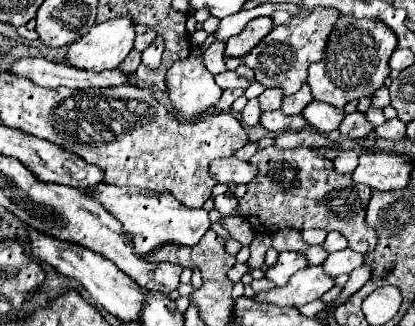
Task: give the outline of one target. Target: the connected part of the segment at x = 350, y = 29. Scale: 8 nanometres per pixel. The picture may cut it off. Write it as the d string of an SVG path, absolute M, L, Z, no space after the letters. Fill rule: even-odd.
M339 17L335 31L329 35L325 57L309 67L307 83L313 99L333 107L345 107L351 101L371 97L389 77L389 57L395 49L395 33L387 25L381 25L381 21L353 21L353 17Z

